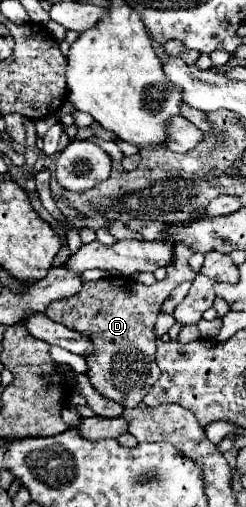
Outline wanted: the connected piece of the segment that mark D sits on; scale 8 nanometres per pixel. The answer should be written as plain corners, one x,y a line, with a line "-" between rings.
184,245
174,247
172,265
168,265
168,277
146,287
128,277
104,277
98,281
86,281
80,293
64,299
56,299
46,307
46,315
66,325
68,329
86,335
94,345
94,351
86,355
88,379
92,387
106,399
112,399
124,407
136,407
148,389
158,381
160,369
154,361
156,337
154,323
160,313
160,305
168,295
184,281
192,281
196,273
188,267
190,249

